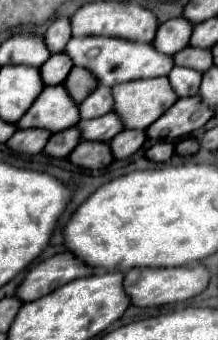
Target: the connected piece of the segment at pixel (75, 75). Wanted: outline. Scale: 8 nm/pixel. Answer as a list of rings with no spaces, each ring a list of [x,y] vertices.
[[[73,67],[63,85],[67,87],[67,93],[71,95],[71,99],[75,103],[81,103],[97,87],[97,79],[87,69]]]

